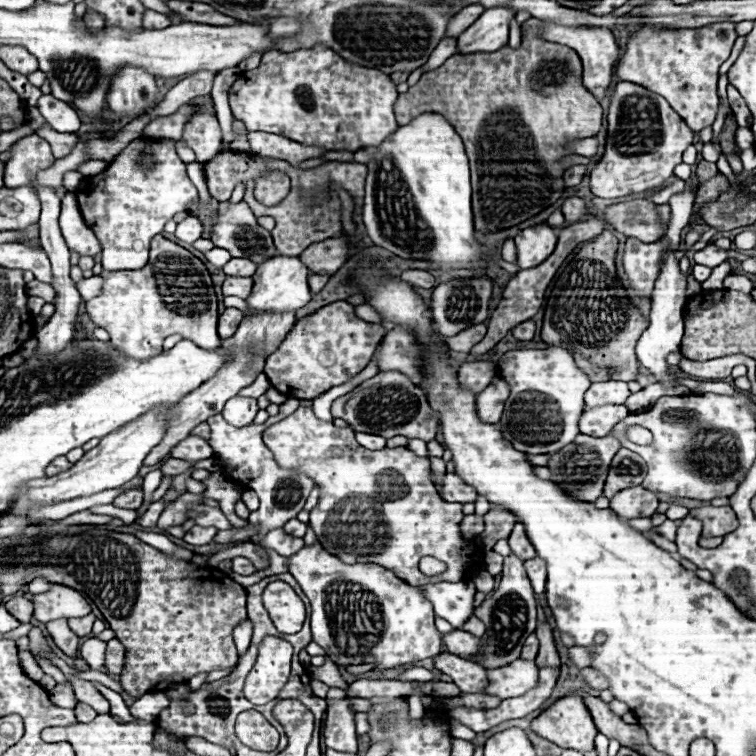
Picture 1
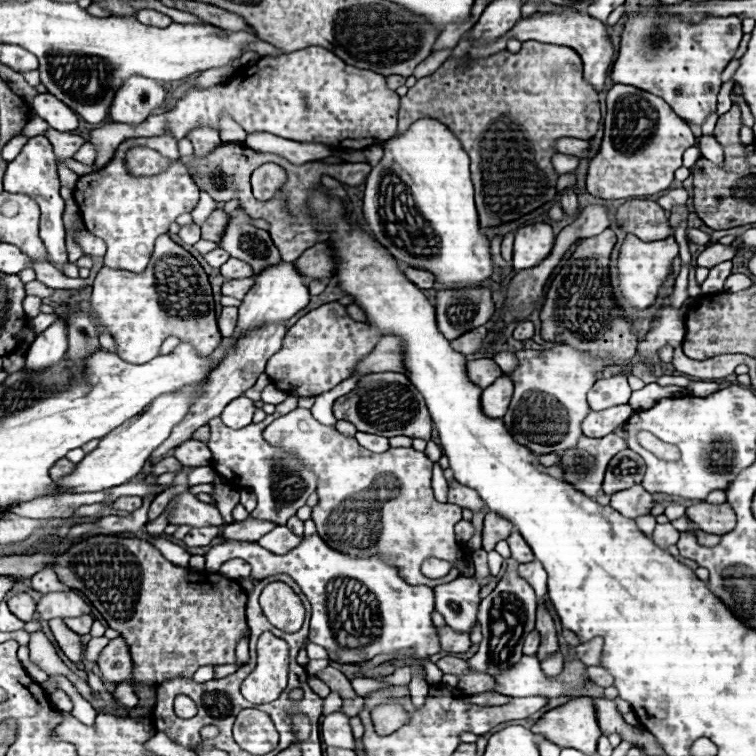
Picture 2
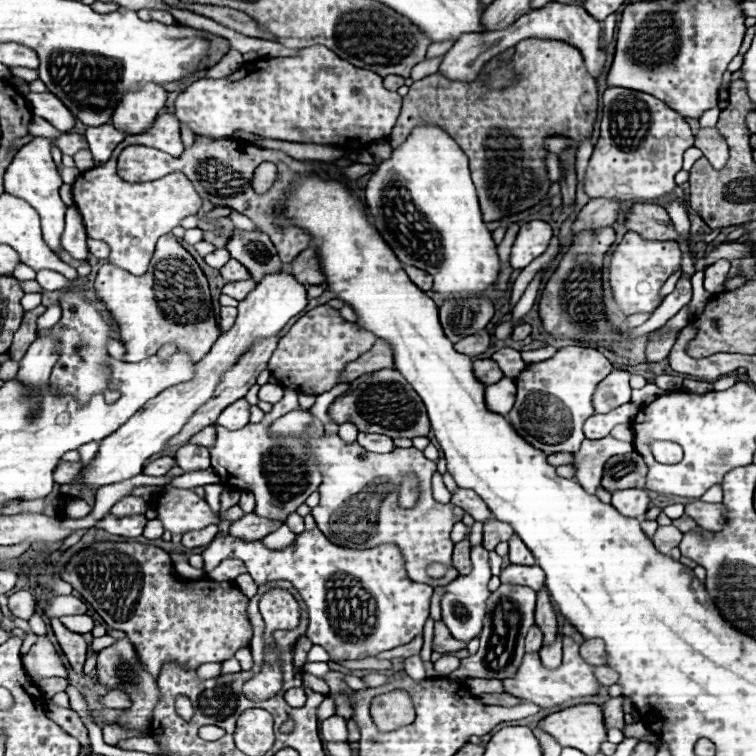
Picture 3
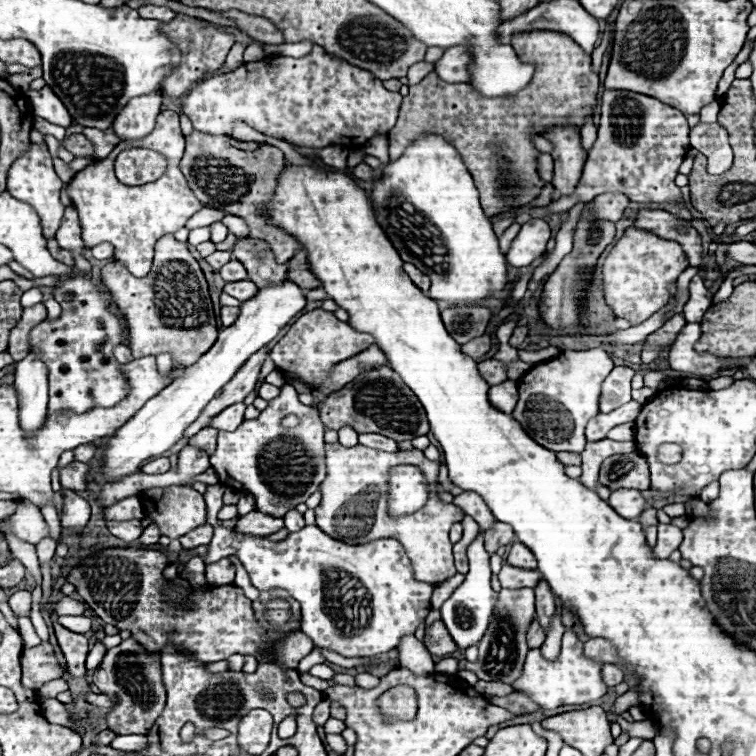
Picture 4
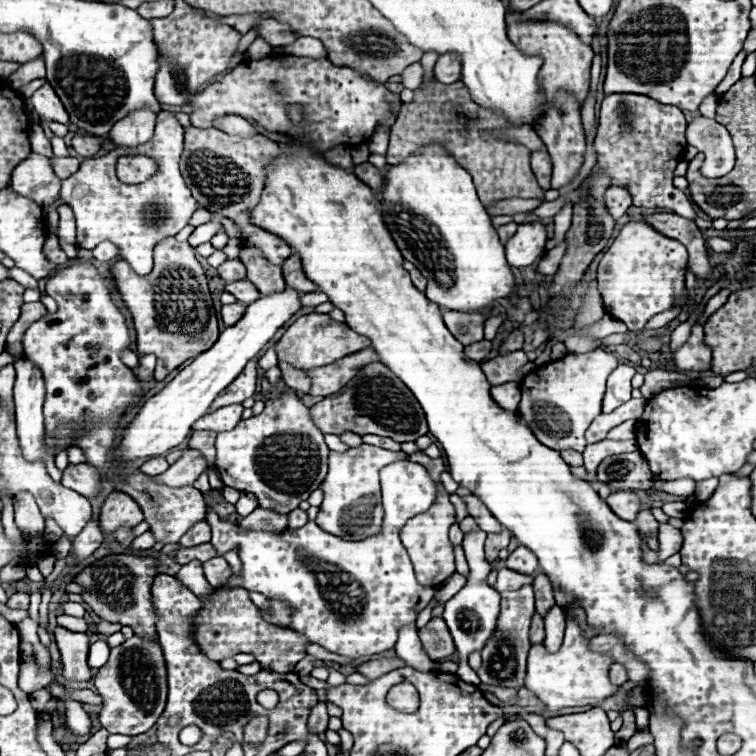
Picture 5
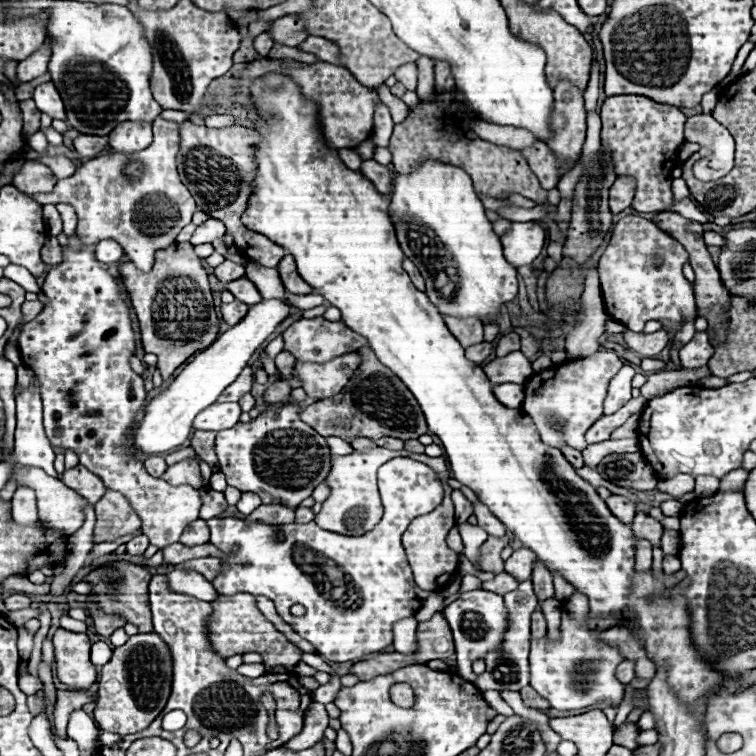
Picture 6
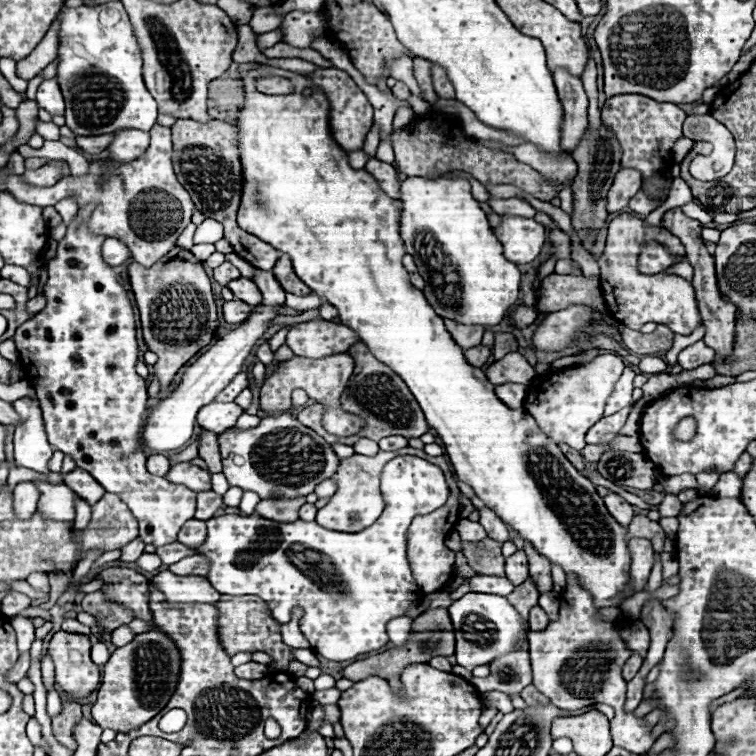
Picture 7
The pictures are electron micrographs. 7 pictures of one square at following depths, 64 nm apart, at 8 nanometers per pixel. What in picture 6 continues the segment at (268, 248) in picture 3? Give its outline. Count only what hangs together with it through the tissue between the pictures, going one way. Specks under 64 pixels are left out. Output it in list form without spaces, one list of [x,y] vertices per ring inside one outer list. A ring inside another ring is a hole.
[[[246,260],[246,278],[254,282],[264,300],[284,300],[286,290],[276,268],[270,270],[252,260]]]

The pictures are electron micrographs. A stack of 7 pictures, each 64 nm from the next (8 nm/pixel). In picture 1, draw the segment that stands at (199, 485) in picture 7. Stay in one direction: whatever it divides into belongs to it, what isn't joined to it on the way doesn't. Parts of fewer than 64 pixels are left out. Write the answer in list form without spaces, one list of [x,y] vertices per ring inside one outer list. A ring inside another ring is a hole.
[[[190,436],[190,438],[182,440],[178,446],[174,446],[170,456],[186,460],[186,462],[200,462],[200,460],[214,456],[214,452],[206,440],[202,440],[198,436]]]

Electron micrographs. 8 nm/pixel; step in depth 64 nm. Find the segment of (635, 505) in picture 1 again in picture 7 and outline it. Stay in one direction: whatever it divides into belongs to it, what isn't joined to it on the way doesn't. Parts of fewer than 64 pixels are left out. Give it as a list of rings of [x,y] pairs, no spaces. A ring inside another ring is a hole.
[[[610,492],[608,496],[604,496],[604,504],[606,504],[608,512],[616,518],[616,522],[618,522],[620,526],[628,526],[628,524],[630,524],[632,516],[634,516],[632,504],[628,504],[620,494]]]

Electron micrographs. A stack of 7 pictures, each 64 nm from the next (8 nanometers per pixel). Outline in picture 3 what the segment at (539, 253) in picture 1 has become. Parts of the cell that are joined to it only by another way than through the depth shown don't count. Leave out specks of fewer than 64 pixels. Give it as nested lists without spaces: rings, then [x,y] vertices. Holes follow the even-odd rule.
[[[532,220],[522,224],[510,254],[512,268],[526,268],[534,258],[544,254],[550,238],[552,238],[552,228],[548,222]]]

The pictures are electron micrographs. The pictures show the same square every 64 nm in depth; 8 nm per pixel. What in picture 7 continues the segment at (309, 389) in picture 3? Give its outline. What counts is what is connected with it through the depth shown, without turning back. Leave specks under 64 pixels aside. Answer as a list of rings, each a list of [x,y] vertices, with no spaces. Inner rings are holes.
[[[312,320],[292,326],[286,336],[286,344],[294,354],[306,358],[324,358],[330,354],[346,352],[354,342],[358,342],[358,334],[344,324],[334,324],[328,320]]]

